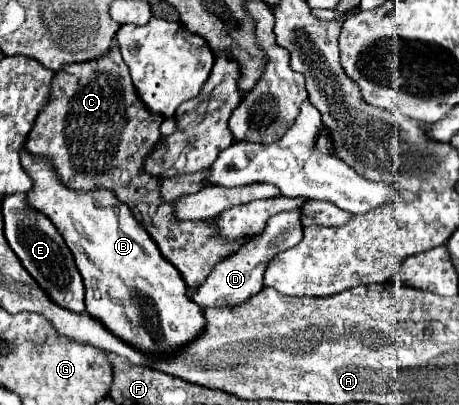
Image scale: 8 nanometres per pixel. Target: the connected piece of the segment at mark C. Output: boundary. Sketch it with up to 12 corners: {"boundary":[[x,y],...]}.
{"boundary":[[120,48],[54,72],[28,152],[76,190],[110,188],[198,288],[246,238],[180,222],[142,170],[164,118]]}

